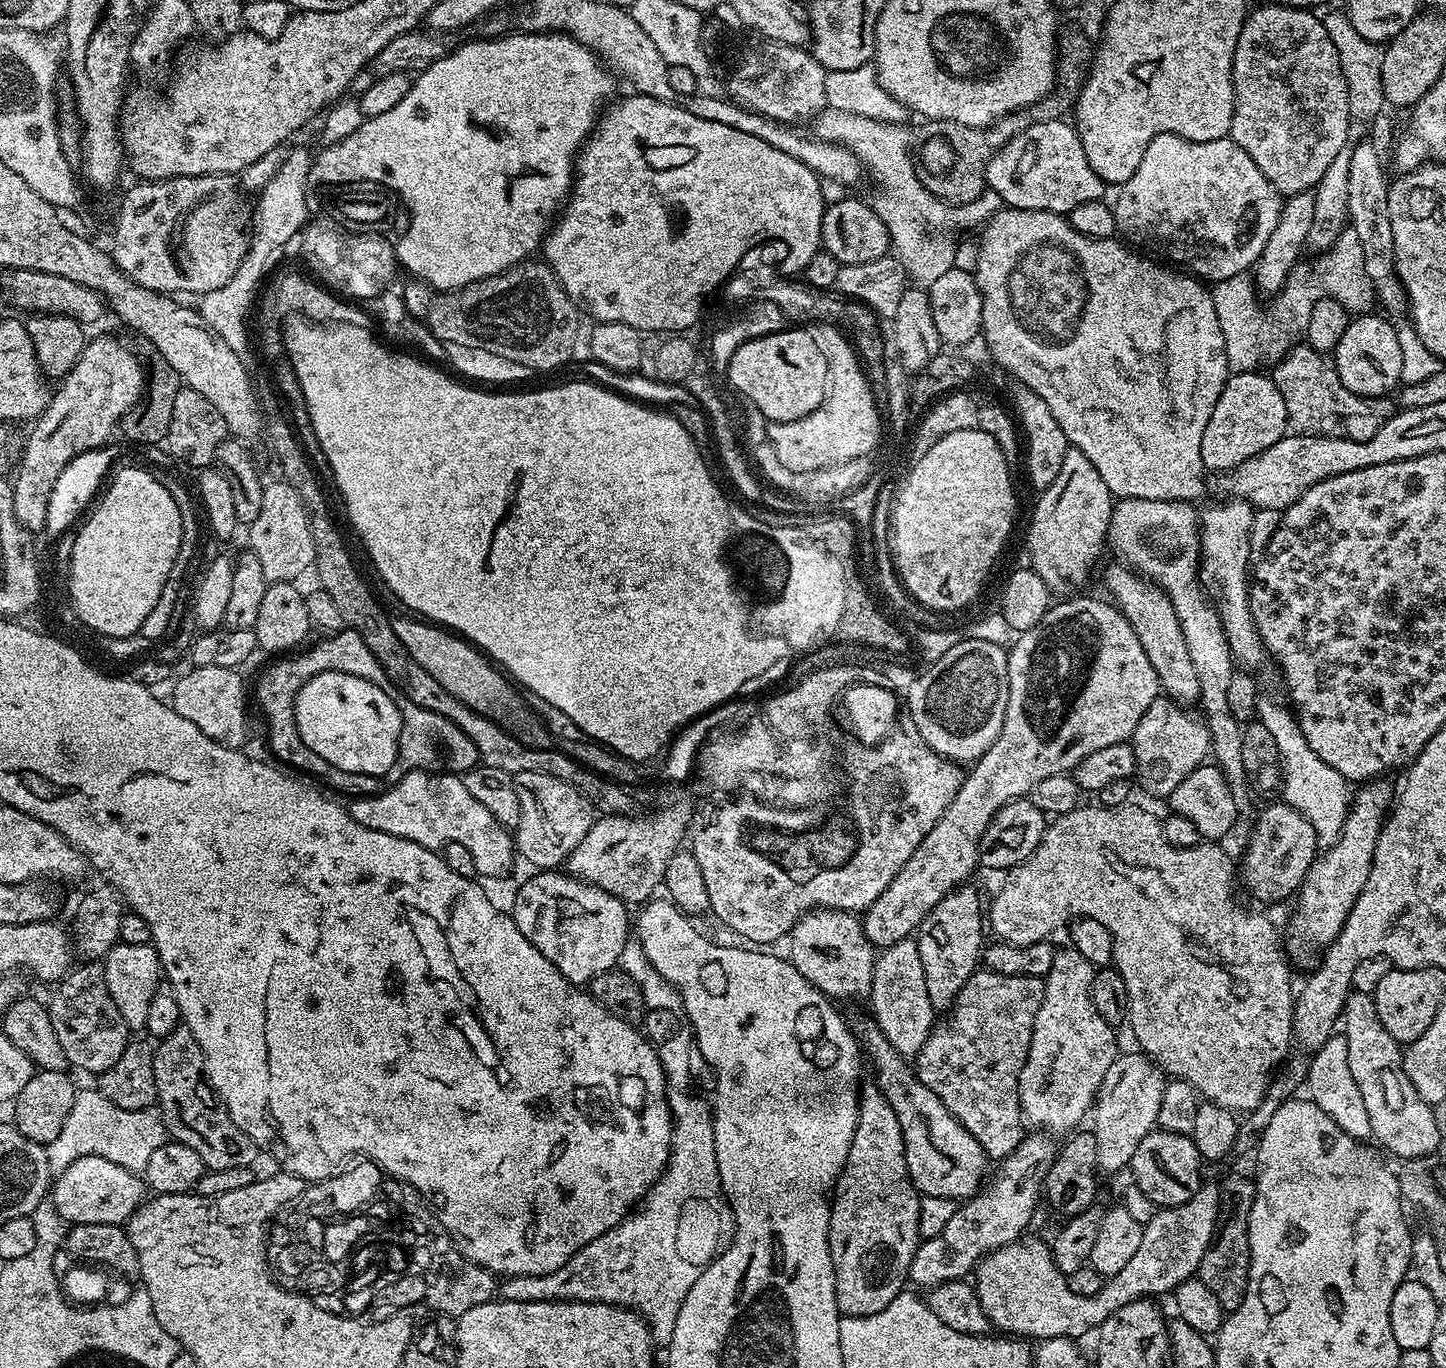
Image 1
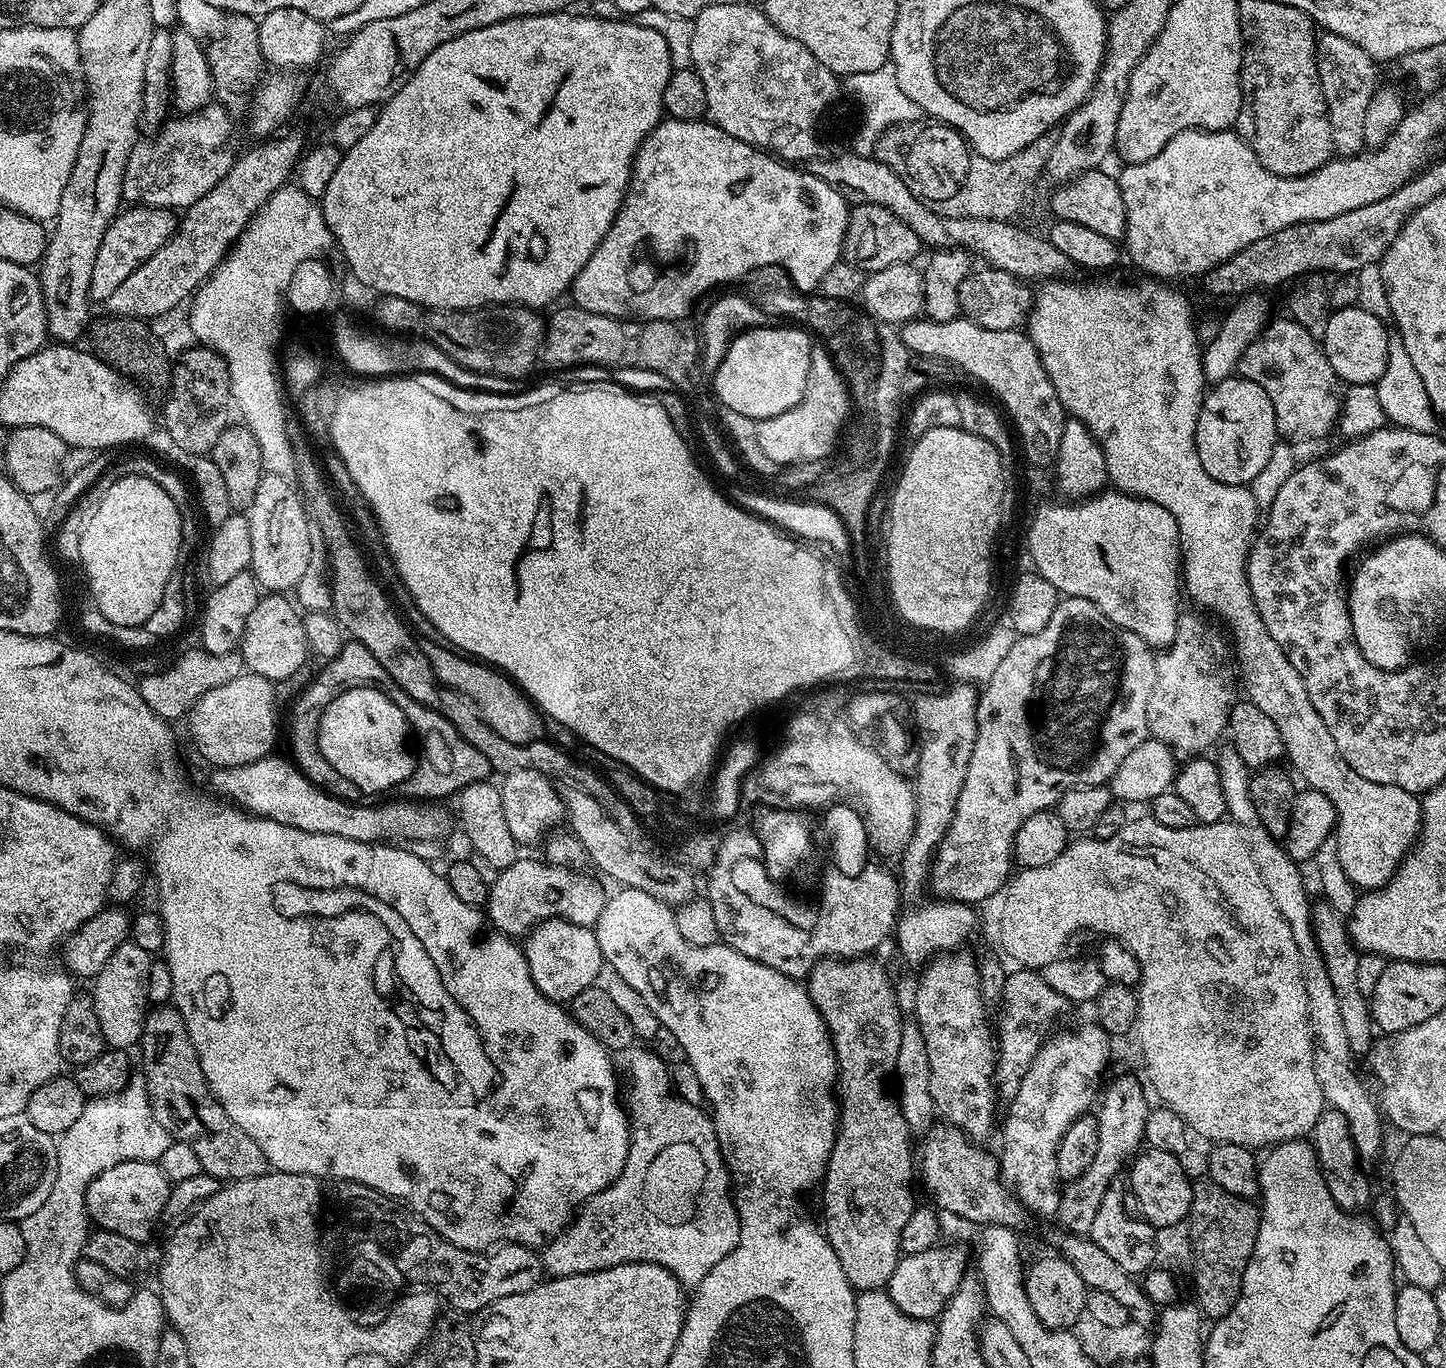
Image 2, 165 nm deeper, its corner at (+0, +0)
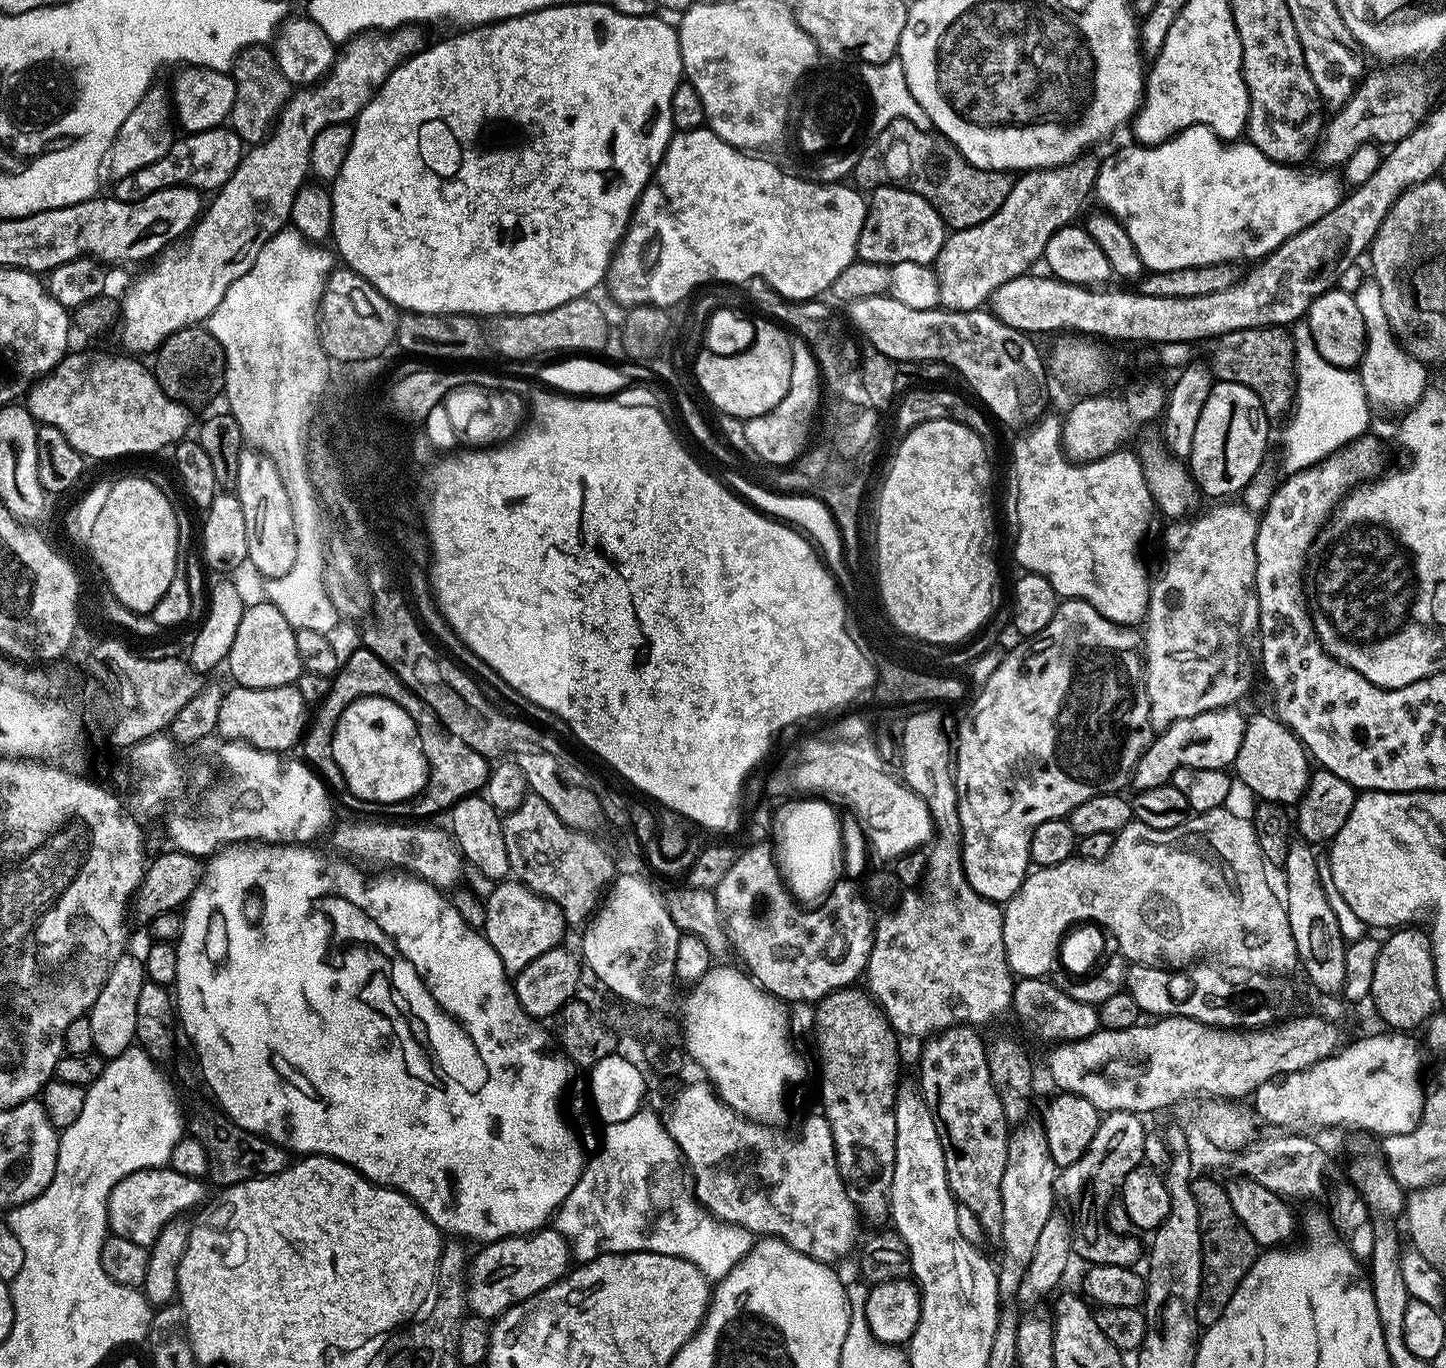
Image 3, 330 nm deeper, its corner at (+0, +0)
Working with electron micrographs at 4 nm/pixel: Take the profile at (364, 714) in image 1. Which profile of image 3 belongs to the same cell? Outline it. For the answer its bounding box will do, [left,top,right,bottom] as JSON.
[333,696,428,804]

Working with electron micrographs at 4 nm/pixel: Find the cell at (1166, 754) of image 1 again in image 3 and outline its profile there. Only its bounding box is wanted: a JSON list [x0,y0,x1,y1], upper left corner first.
[1142,502,1260,733]

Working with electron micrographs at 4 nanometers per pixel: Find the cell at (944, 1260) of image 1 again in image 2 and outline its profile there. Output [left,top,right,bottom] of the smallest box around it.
[886,1246,966,1320]

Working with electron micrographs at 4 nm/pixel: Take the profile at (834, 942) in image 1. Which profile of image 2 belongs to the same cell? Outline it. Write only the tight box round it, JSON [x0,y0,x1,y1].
[806,958,914,1293]

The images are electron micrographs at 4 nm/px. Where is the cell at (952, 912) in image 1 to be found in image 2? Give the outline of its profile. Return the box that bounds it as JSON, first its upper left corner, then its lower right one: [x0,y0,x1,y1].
[914,954,998,1142]

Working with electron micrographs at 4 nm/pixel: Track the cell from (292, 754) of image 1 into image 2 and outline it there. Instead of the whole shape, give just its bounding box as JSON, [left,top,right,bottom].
[286,642,396,736]

